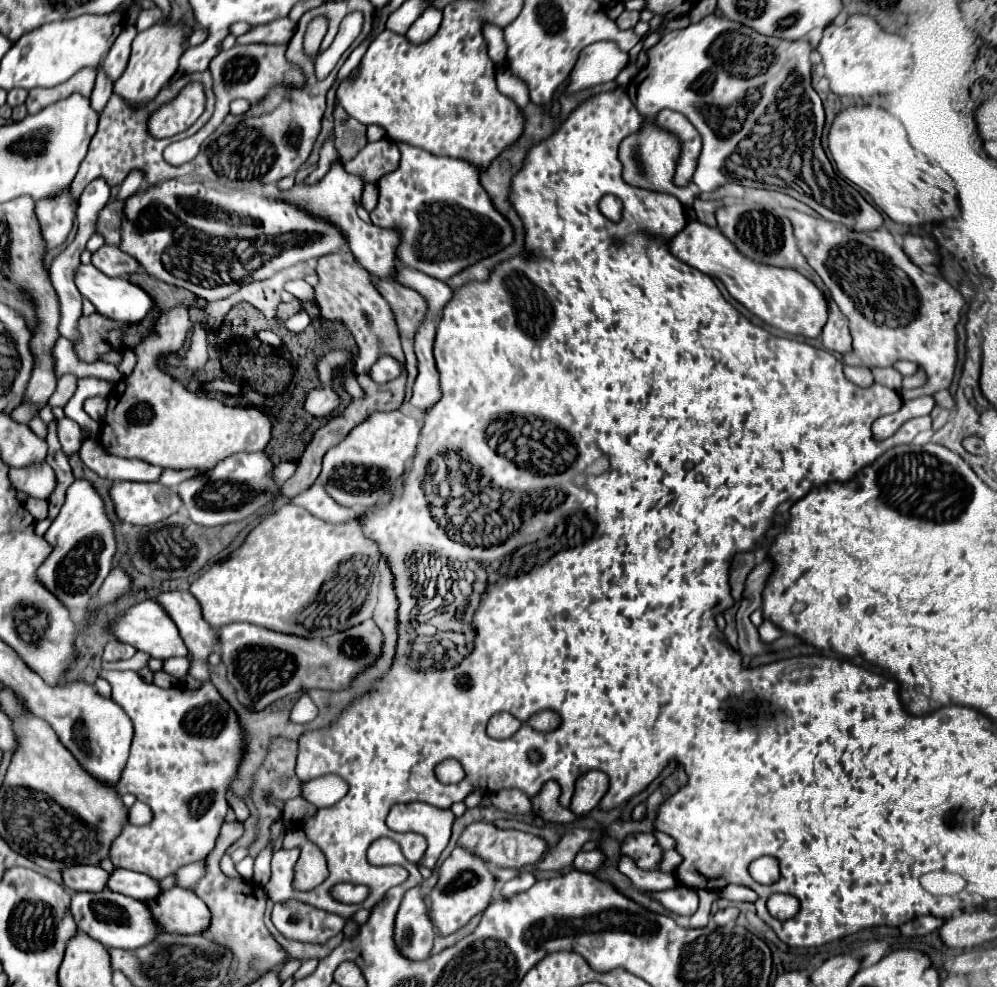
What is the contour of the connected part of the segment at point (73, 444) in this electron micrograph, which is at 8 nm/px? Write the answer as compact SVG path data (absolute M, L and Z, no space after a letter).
M64 417L64 419L58 421L58 439L60 439L64 455L72 457L72 455L76 455L80 451L86 437L84 437L82 427L76 421Z

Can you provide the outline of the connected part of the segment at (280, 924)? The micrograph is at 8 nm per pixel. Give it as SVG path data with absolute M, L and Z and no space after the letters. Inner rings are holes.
M296 901L276 903L272 911L272 923L284 937L306 943L326 943L340 933L345 925L340 915Z

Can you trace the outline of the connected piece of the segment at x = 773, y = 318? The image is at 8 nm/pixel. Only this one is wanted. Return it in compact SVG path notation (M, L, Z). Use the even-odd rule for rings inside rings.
M698 221L688 223L680 233L676 233L668 249L672 255L676 255L680 261L692 265L694 269L720 279L728 293L740 301L750 313L760 317L764 323L792 335L802 335L808 339L816 339L822 333L822 327L826 325L828 311L826 311L826 299L822 291L808 279L802 279L798 271L792 269L780 269L780 267L768 267L752 263L750 259L744 259L732 243L720 235L720 231L710 229Z

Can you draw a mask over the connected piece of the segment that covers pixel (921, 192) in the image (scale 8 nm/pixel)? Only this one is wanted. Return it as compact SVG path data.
M850 105L840 111L828 133L828 149L840 175L866 191L872 203L896 223L922 225L958 213L952 179L910 147L904 125L880 105Z

